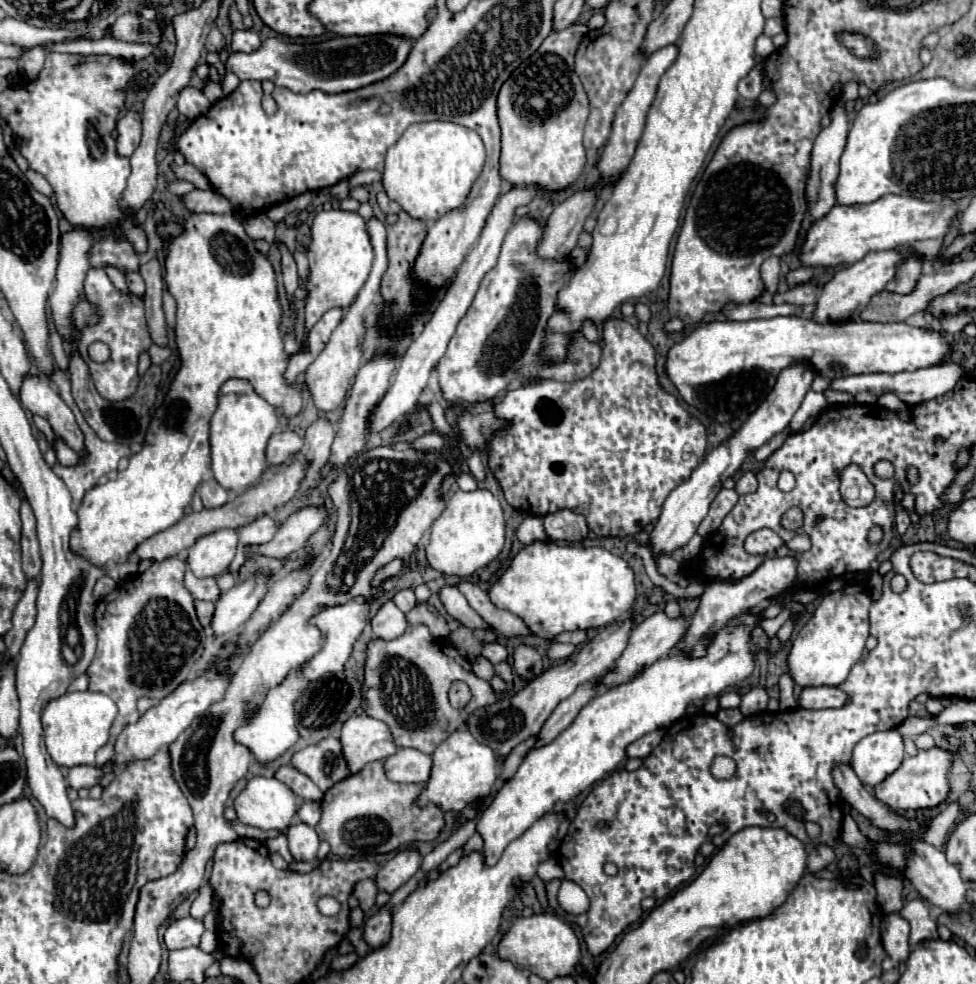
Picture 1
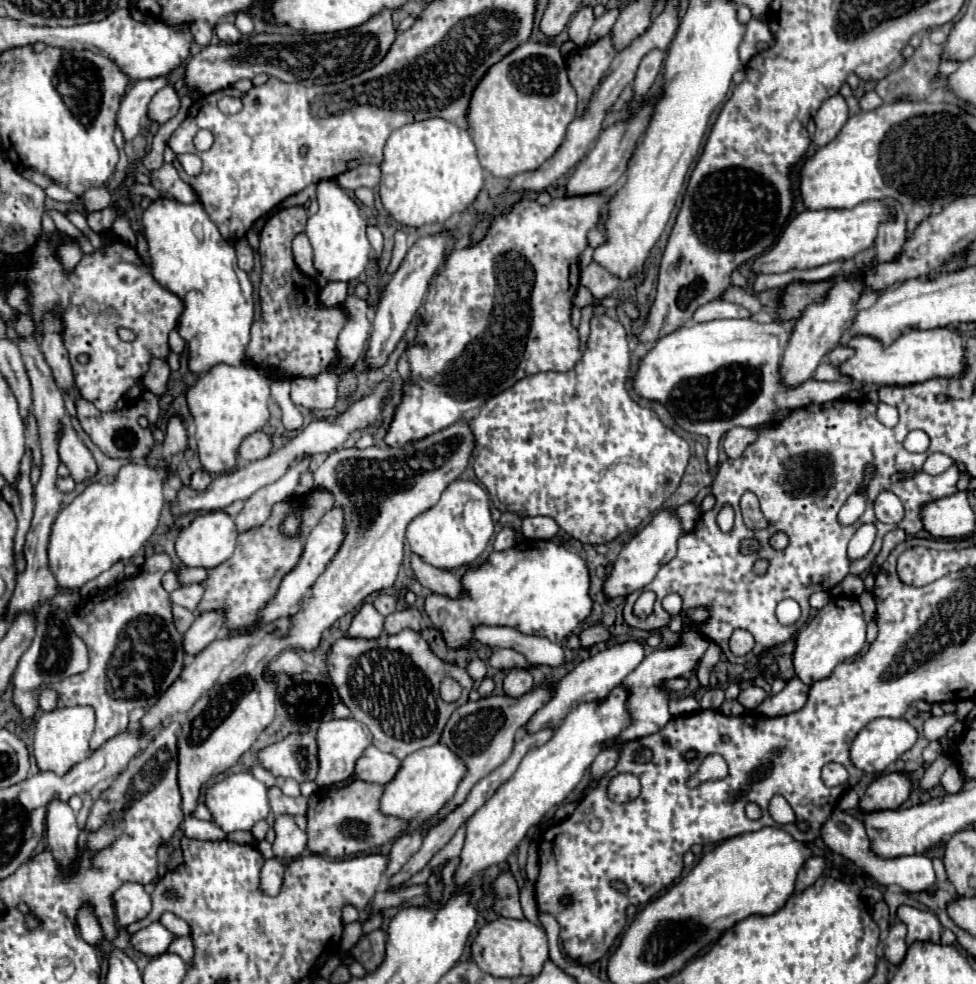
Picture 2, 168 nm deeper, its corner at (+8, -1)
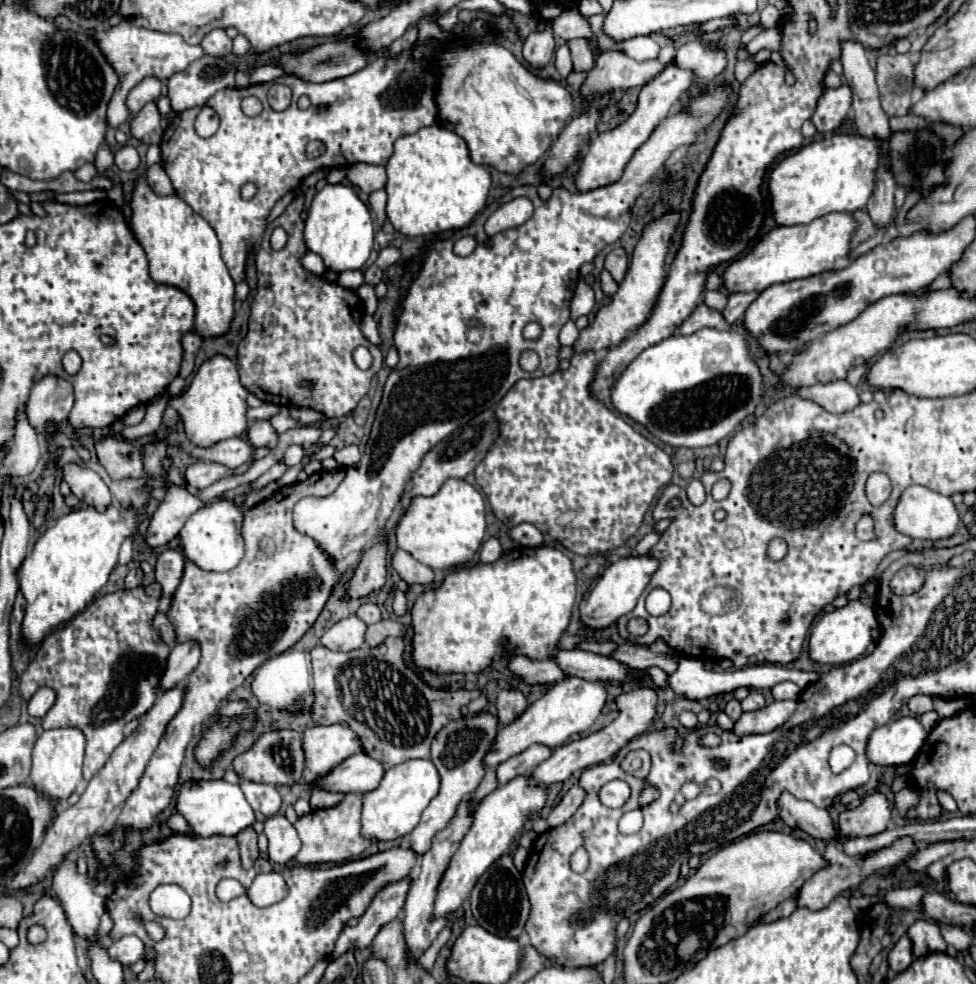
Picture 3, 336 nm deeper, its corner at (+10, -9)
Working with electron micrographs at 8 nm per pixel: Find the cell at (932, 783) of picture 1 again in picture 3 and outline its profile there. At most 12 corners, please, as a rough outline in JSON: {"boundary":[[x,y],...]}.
{"boundary":[[874,792],[844,810],[846,836],[880,834],[892,822],[884,794]]}

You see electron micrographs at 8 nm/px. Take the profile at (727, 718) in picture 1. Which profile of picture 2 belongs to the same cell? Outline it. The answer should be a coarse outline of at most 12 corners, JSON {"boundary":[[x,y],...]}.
{"boundary":[[724,700],[720,712],[742,716],[746,710],[738,700]]}

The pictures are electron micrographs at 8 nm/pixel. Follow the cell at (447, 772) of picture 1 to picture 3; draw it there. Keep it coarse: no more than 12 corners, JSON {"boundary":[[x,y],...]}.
{"boundary":[[432,760],[386,770],[362,796],[362,834],[396,840],[438,794]]}

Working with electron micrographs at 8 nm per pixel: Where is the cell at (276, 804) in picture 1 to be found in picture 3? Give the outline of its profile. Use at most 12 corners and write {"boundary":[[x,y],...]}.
{"boundary":[[238,784],[180,786],[176,810],[196,836],[236,836],[256,816]]}

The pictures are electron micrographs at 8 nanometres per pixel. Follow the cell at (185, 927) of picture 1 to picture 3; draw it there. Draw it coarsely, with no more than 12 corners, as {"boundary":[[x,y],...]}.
{"boundary":[[122,936],[108,948],[114,960],[130,966],[144,958],[138,936]]}

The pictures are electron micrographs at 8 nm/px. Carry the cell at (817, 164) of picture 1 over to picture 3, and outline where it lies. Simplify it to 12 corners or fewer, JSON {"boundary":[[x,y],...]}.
{"boundary":[[848,84],[826,88],[812,116],[820,134],[836,132],[852,104]]}

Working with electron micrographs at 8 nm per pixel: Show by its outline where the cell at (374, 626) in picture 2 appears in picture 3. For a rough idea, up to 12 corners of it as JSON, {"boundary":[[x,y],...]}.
{"boundary":[[358,616],[336,622],[322,644],[352,652],[364,646],[366,622]]}

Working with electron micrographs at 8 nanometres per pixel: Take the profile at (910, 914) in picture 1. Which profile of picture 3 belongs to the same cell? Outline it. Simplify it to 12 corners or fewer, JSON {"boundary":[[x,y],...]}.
{"boundary":[[932,920],[908,928],[916,958],[944,952],[946,942]]}

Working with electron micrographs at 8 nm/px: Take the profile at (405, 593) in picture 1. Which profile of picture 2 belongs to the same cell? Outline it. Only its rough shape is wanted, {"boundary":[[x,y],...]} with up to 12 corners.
{"boundary":[[378,594],[372,604],[382,616],[392,614],[396,598]]}

